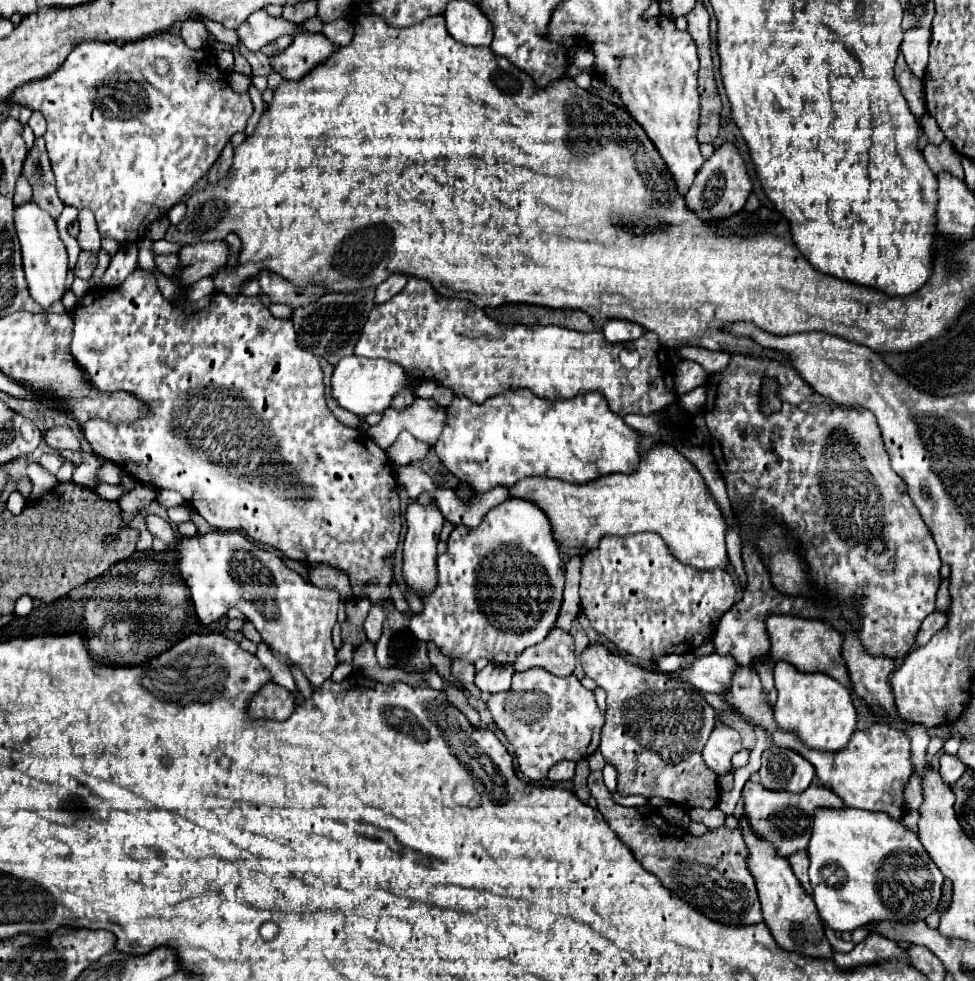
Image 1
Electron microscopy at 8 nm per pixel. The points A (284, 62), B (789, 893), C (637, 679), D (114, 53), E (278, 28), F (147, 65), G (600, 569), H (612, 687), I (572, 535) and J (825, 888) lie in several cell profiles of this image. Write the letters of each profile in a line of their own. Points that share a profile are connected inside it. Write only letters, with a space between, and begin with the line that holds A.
A
B
C H
D F
E
G
I
J

